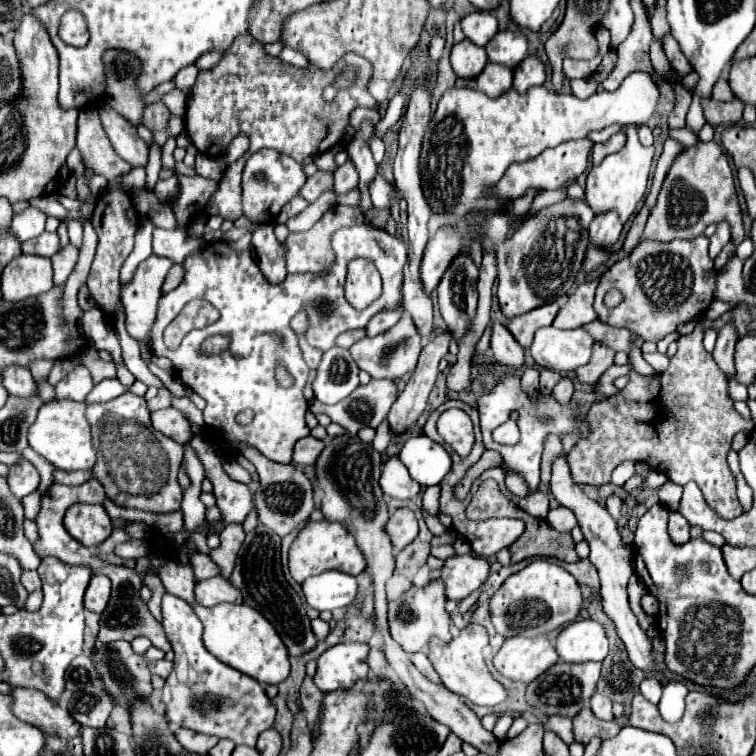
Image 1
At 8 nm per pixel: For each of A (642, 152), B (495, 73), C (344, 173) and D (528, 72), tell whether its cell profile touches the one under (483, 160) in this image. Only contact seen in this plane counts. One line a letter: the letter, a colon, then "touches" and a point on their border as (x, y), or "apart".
A: touches (632, 123)
B: touches (489, 96)
C: apart
D: touches (527, 90)

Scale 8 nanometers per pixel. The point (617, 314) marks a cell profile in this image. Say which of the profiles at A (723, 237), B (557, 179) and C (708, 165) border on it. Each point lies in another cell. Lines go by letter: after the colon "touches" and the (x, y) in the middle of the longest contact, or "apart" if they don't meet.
A: touches (708, 251)
B: apart
C: touches (672, 239)

